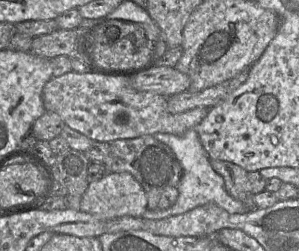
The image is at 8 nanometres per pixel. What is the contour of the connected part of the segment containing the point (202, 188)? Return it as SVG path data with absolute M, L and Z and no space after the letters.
M190 129L183 135L173 135L168 133L155 133L153 137L171 148L180 162L183 174L176 186L178 199L175 204L167 209L149 210L147 209L143 217L146 219L163 219L188 212L198 206L215 204L232 214L242 214L251 210L243 202L233 198L226 190L224 179L216 173L211 165L211 159L207 155L196 130Z

